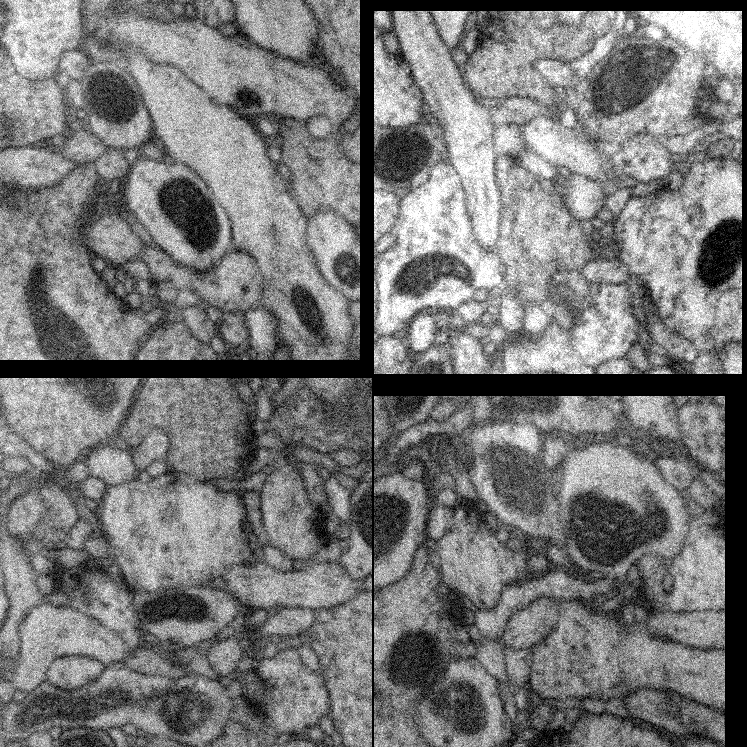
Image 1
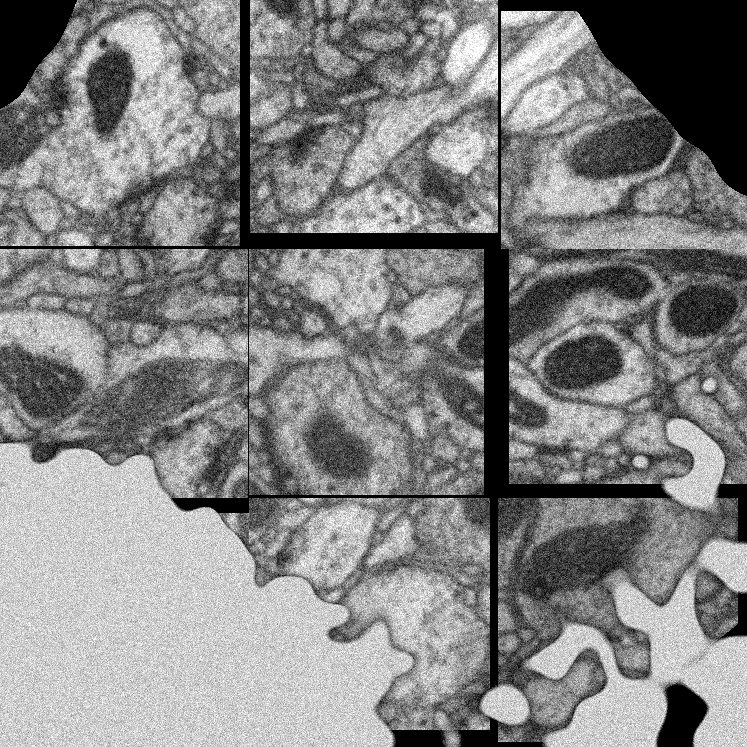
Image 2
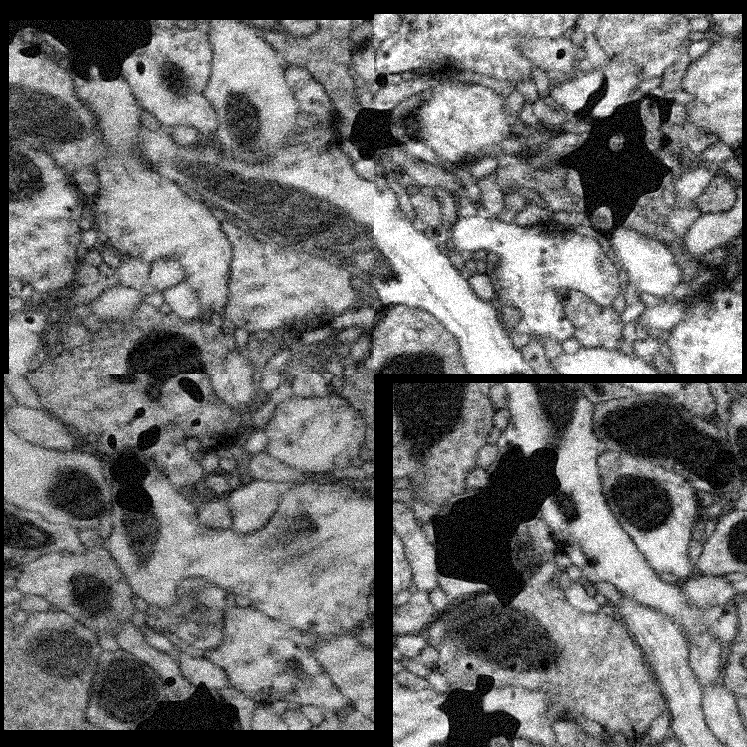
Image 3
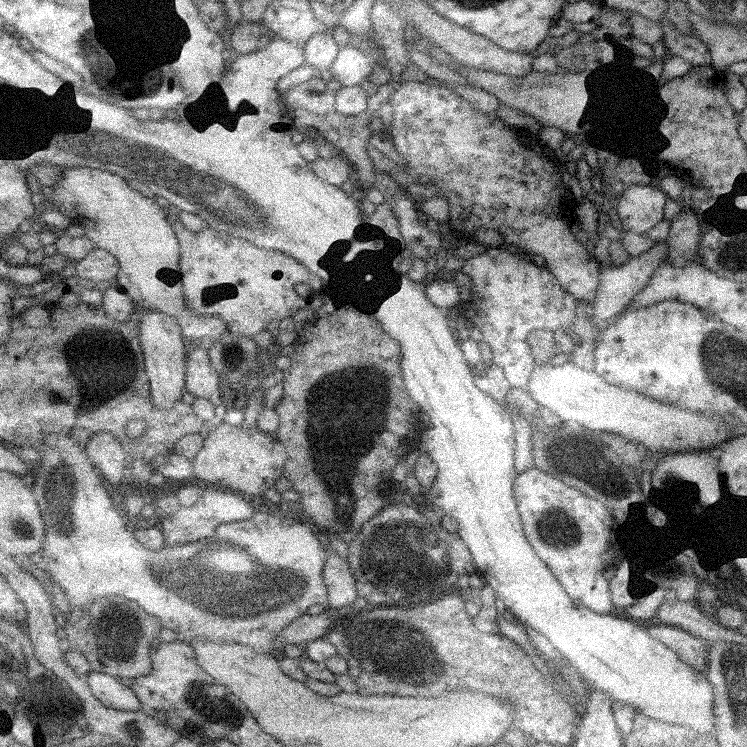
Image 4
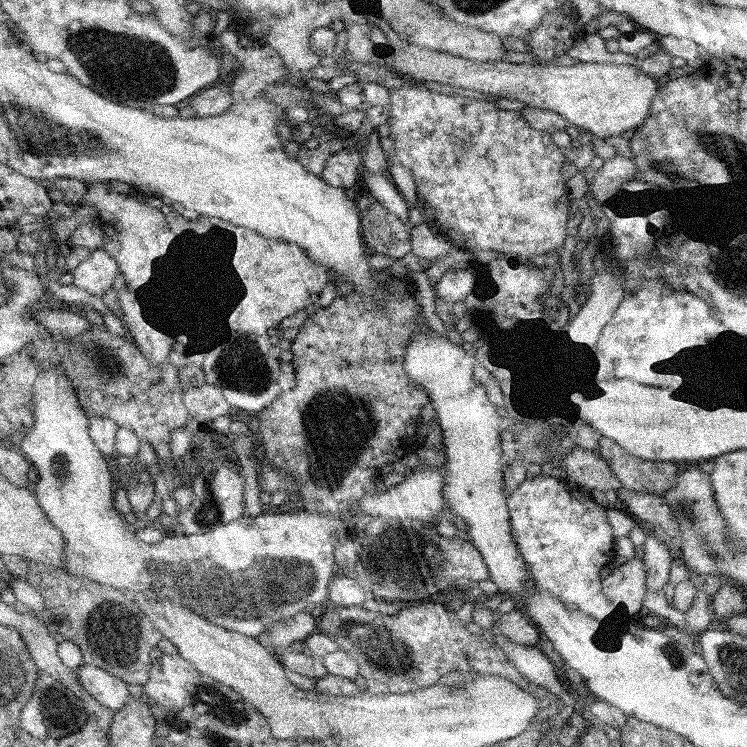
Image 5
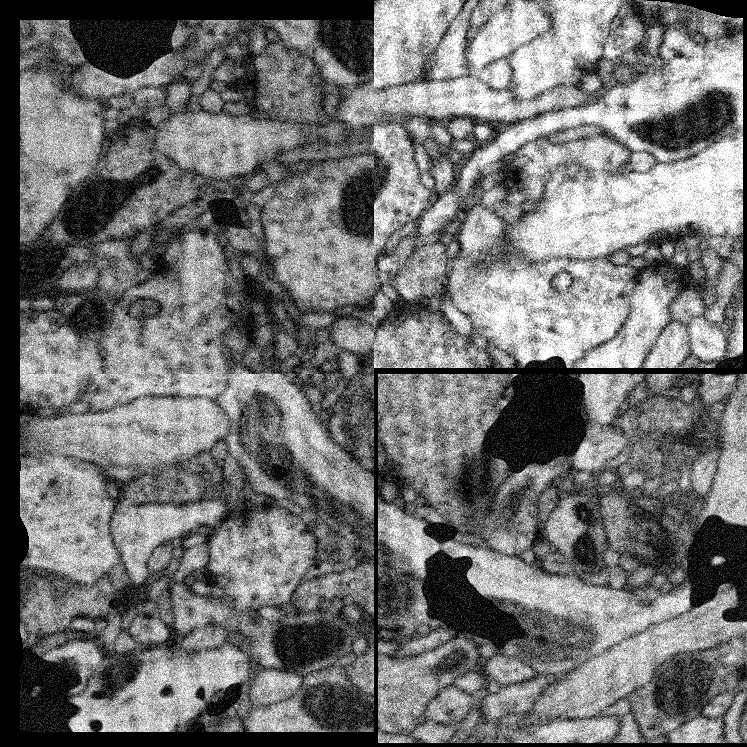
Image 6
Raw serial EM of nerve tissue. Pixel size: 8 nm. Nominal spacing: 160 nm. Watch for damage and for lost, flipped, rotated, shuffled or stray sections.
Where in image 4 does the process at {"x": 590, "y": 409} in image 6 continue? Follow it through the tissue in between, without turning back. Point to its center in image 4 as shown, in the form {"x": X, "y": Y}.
{"x": 134, "y": 228}

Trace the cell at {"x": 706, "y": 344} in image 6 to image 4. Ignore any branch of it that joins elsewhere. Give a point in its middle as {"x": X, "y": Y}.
{"x": 101, "y": 265}

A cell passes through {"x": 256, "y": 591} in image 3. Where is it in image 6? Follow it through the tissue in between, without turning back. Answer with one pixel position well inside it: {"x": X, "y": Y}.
{"x": 552, "y": 622}

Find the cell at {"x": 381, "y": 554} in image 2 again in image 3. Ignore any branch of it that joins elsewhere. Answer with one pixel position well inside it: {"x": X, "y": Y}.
{"x": 423, "y": 559}

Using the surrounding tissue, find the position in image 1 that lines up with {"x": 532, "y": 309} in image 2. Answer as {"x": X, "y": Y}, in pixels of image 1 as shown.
{"x": 256, "y": 189}

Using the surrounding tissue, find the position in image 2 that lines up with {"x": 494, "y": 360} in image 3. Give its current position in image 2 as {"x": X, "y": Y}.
{"x": 374, "y": 359}

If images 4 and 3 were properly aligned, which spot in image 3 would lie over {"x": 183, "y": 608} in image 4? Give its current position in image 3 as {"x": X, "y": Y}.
{"x": 259, "y": 580}

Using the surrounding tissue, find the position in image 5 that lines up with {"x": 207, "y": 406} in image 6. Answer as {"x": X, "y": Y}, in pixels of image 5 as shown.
{"x": 613, "y": 390}

